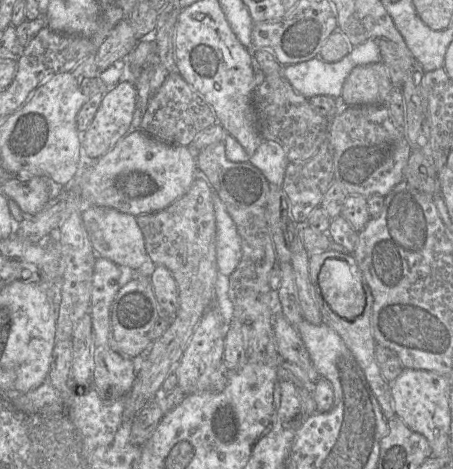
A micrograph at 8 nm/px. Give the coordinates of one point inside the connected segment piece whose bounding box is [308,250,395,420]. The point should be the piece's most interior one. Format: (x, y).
(357, 334)

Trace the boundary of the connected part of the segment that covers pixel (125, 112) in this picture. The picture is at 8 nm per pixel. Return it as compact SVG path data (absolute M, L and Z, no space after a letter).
M119 81L106 91L92 122L82 133L88 160L105 155L129 132L136 98L137 89L131 81Z

